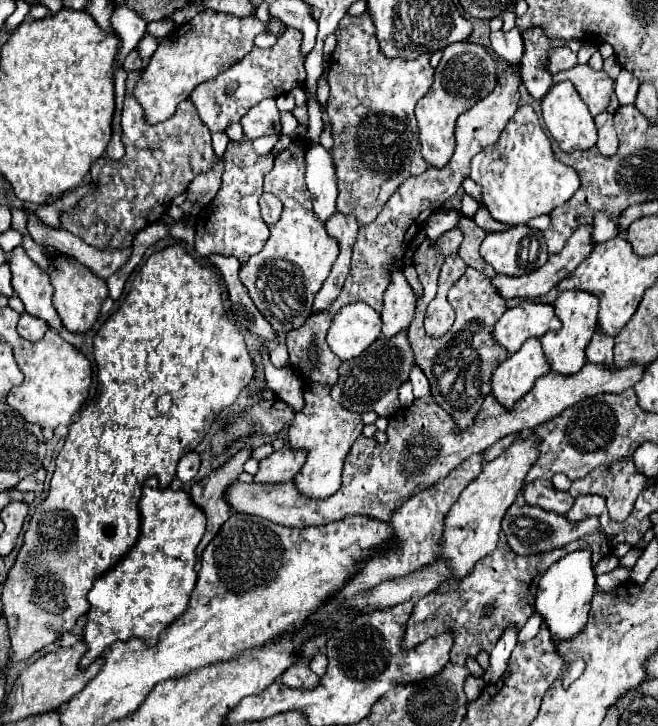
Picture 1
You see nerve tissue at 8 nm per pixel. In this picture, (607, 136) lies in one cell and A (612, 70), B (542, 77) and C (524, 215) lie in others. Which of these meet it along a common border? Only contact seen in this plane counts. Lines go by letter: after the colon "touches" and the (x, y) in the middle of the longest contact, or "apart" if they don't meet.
A: apart
B: apart
C: apart

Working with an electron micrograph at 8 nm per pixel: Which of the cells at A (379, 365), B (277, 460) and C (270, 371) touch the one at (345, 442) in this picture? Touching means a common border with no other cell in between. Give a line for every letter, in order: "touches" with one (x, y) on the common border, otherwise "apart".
A: touches (341, 404)
B: touches (304, 458)
C: touches (303, 399)

